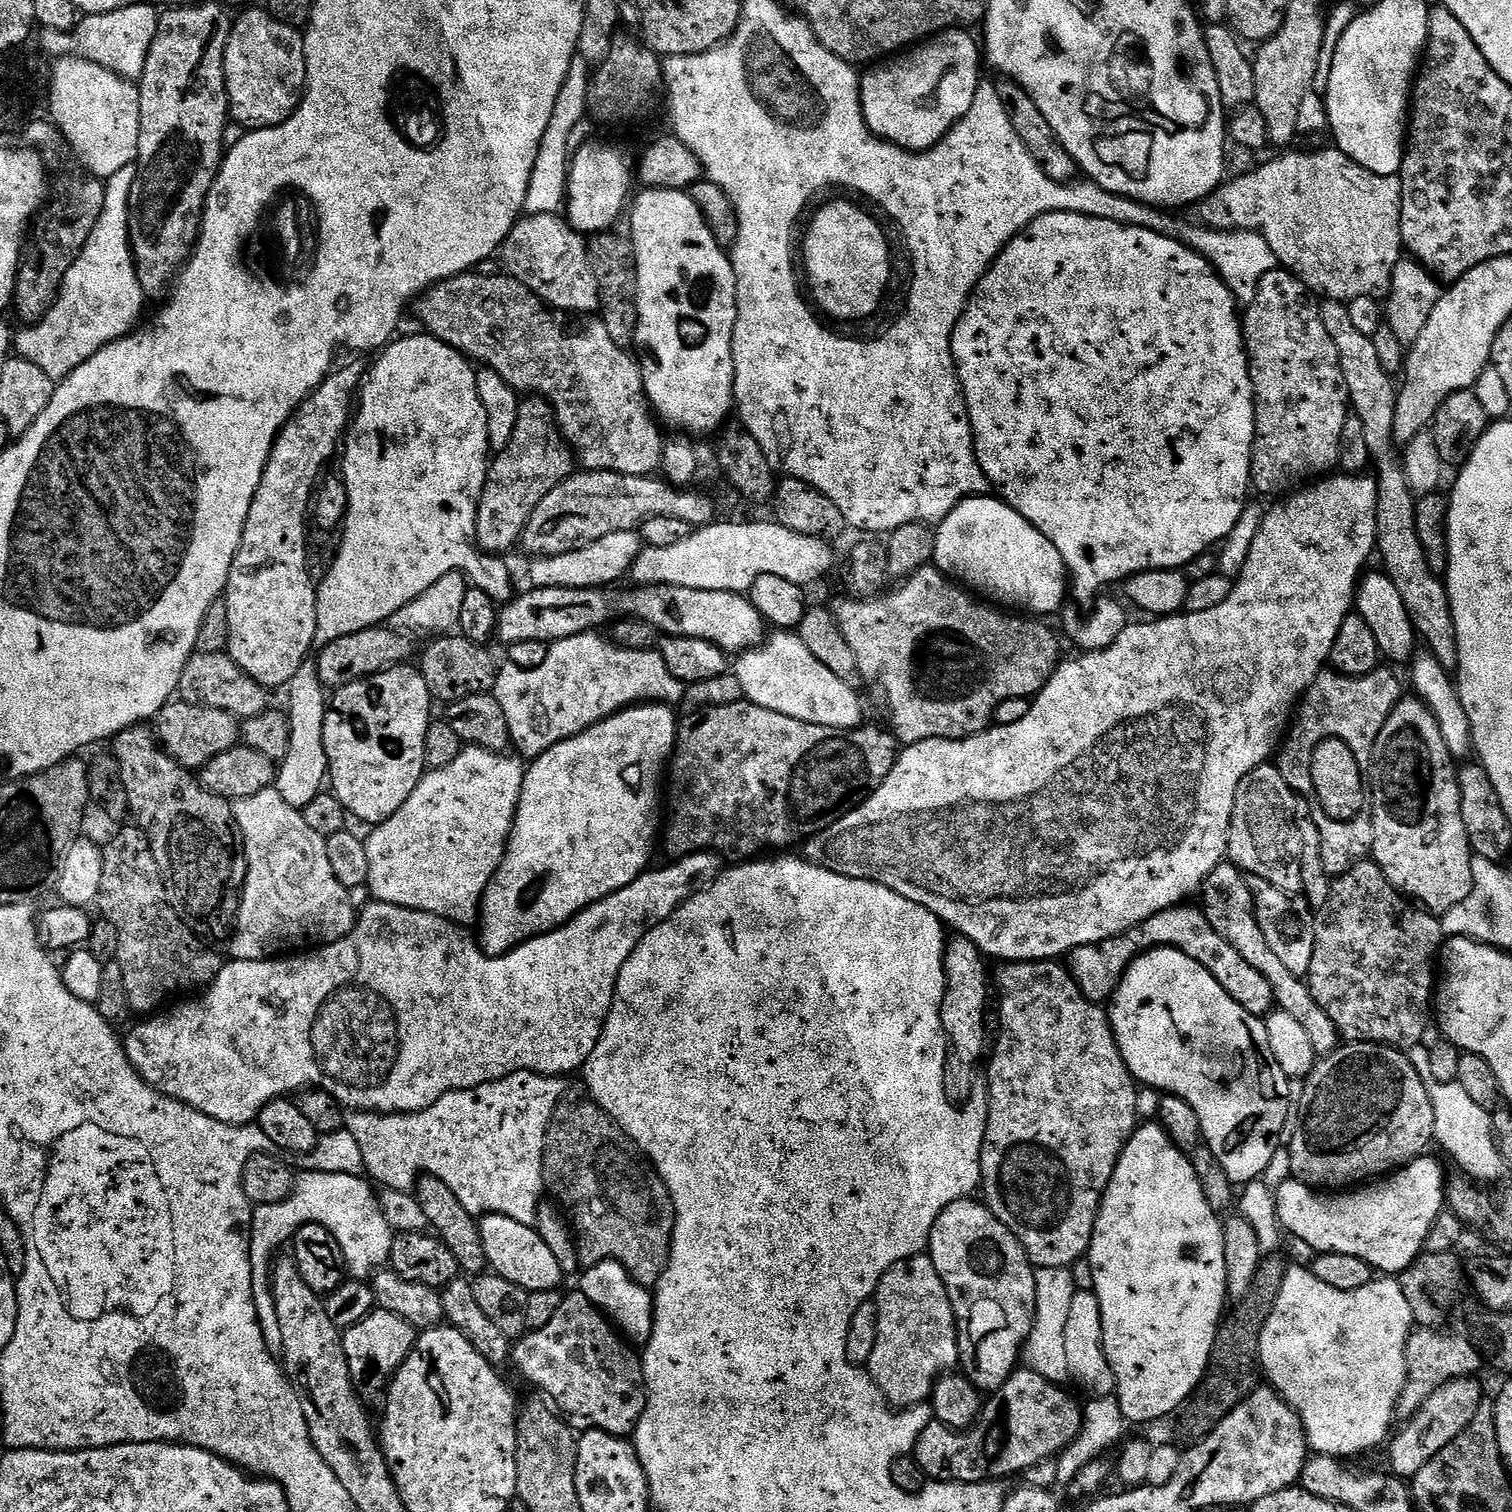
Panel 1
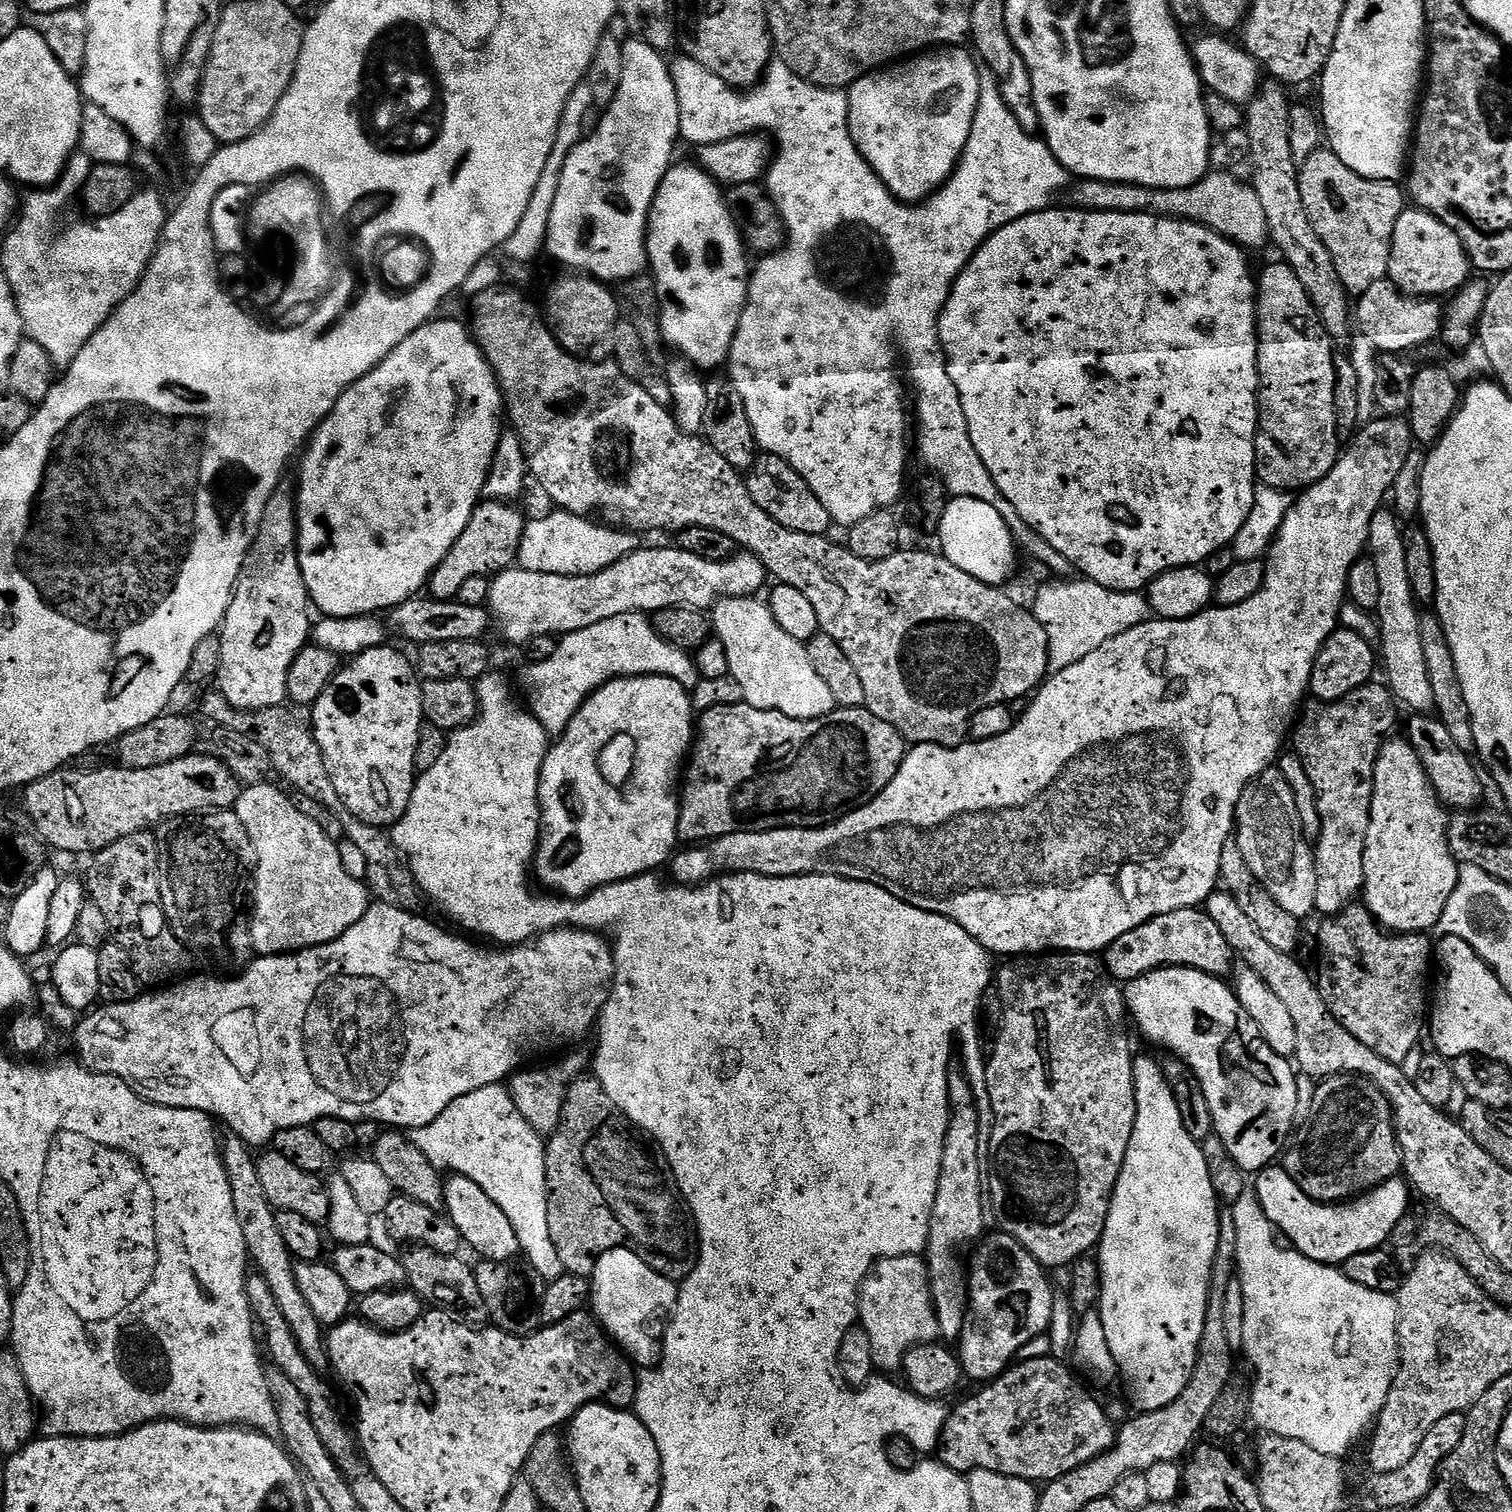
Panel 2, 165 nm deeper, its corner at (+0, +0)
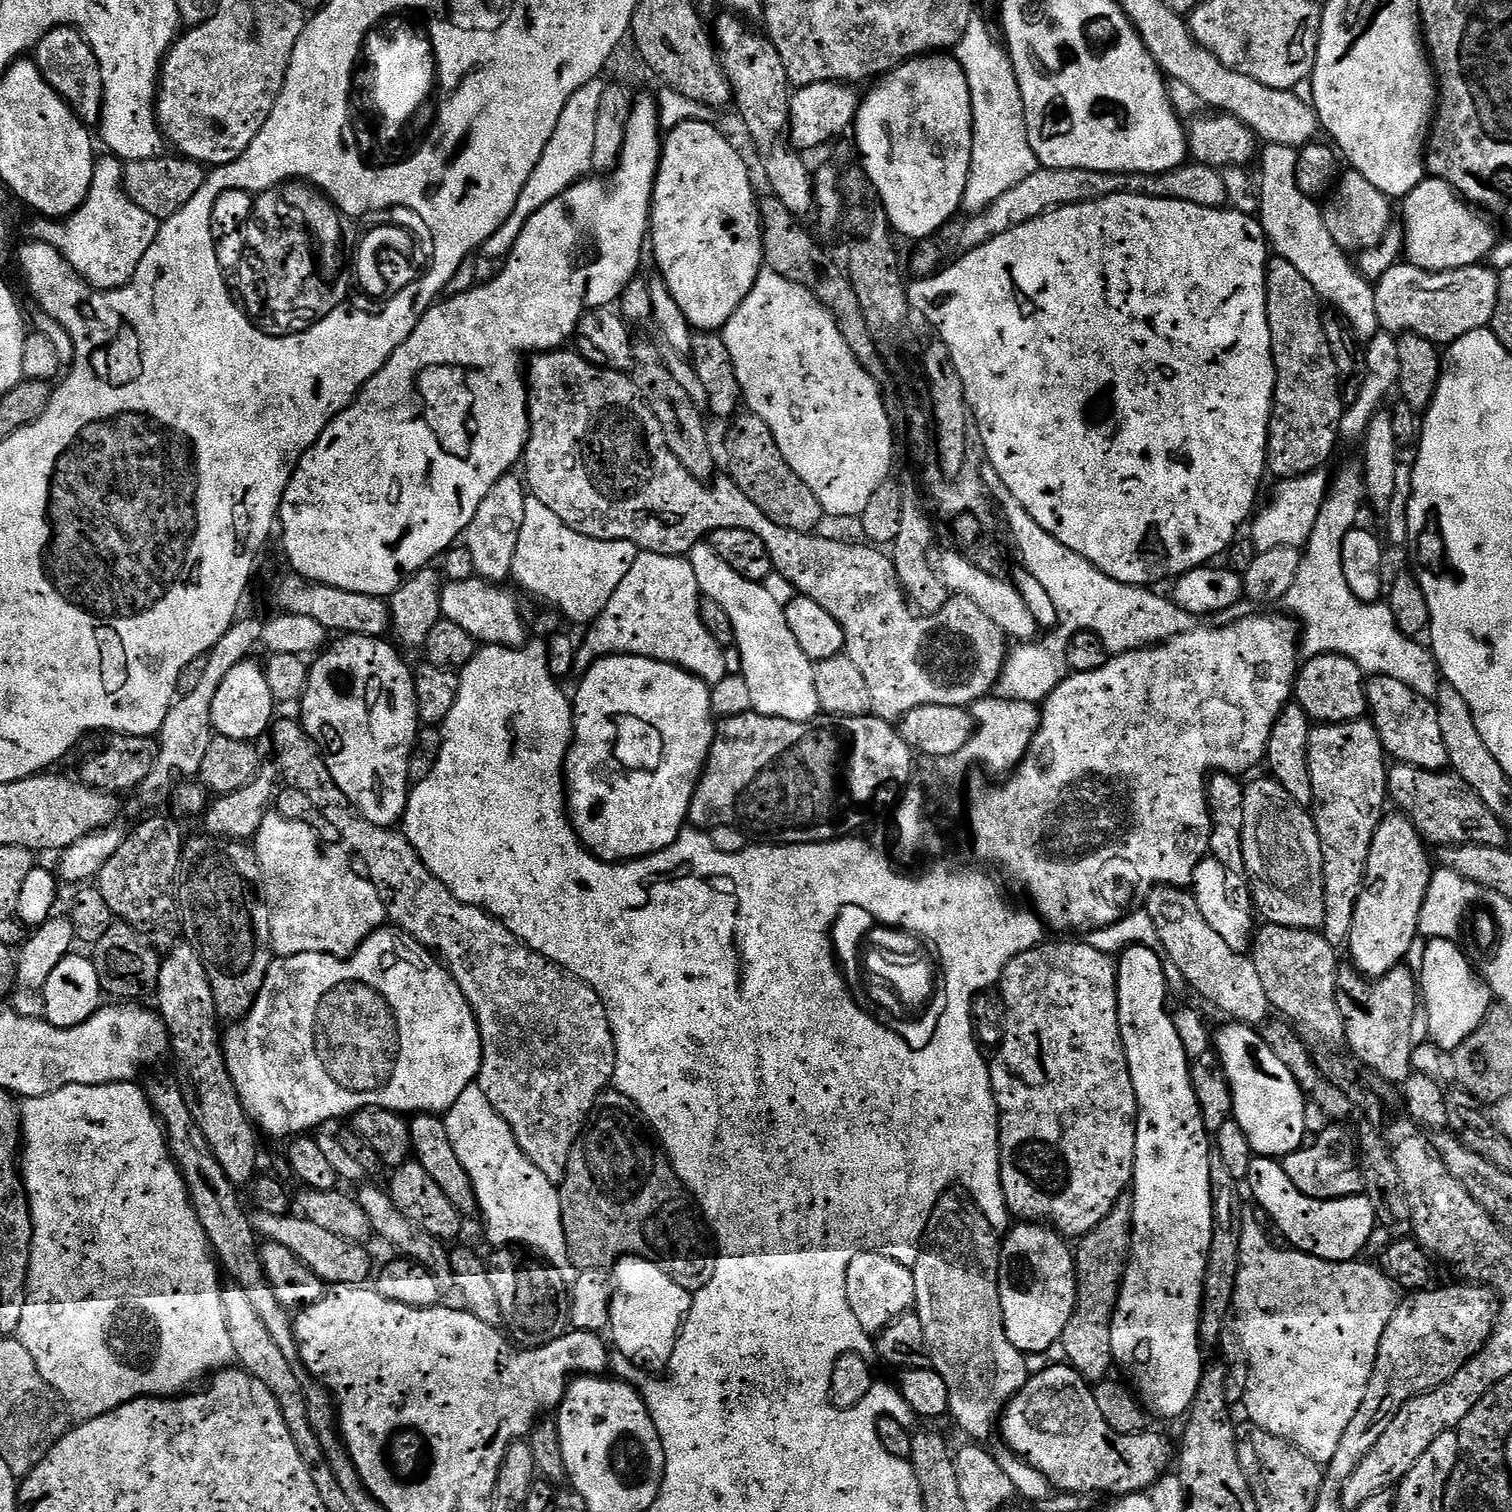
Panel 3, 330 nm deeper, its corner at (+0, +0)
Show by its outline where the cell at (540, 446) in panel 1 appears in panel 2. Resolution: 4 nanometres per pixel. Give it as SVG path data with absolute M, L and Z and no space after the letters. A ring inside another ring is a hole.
M485 499L476 505L470 522L466 522L466 530L462 530L462 538L454 542L450 554L442 558L442 562L428 579L426 588L433 600L454 600L459 597L463 584L470 578L479 576L494 577L517 563L520 554L520 543L524 537L526 516L516 509L512 502Z

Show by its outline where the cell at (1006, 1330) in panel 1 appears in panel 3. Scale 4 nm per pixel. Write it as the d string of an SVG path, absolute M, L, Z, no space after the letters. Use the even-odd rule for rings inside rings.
M1020 1222L1000 1245L1000 1297L1006 1338L1019 1352L1056 1348L1076 1305L1076 1262L1069 1241L1039 1222Z

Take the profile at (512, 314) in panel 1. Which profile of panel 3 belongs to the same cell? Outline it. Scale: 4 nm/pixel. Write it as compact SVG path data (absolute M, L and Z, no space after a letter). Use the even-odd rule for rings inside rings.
M575 350L541 352L531 360L532 365L526 368L528 441L522 457L522 468L525 468L522 476L531 499L542 502L546 510L554 510L570 530L578 530L578 534L586 534L586 538L634 542L640 552L667 556L684 556L714 530L737 528L758 534L758 538L766 542L766 550L770 550L773 569L781 572L799 595L818 602L818 606L842 626L843 655L858 666L870 689L871 715L886 721L899 721L918 706L968 708L995 689L1010 648L1004 645L1004 633L970 602L970 598L953 595L938 614L917 615L900 588L891 555L884 553L883 556L879 547L864 542L843 544L840 540L827 540L821 534L786 530L786 526L770 522L770 518L738 490L731 476L717 475L709 484L691 476L682 462L674 458L670 446L666 446L666 434L642 394L638 394L631 375L600 368Z

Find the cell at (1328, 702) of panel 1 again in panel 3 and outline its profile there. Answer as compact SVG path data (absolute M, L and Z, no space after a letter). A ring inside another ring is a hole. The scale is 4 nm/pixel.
M1371 719L1316 724L1309 734L1308 762L1313 800L1310 807L1322 846L1326 918L1322 934L1334 946L1348 943L1354 910L1364 885L1374 830L1386 815L1388 769L1382 738Z

